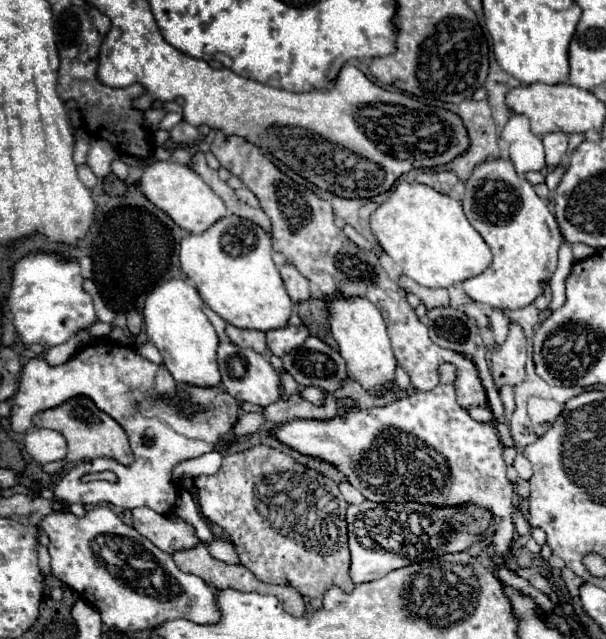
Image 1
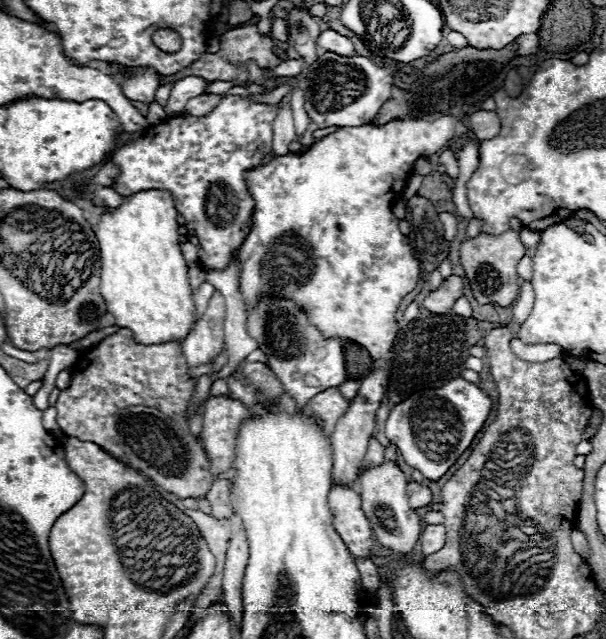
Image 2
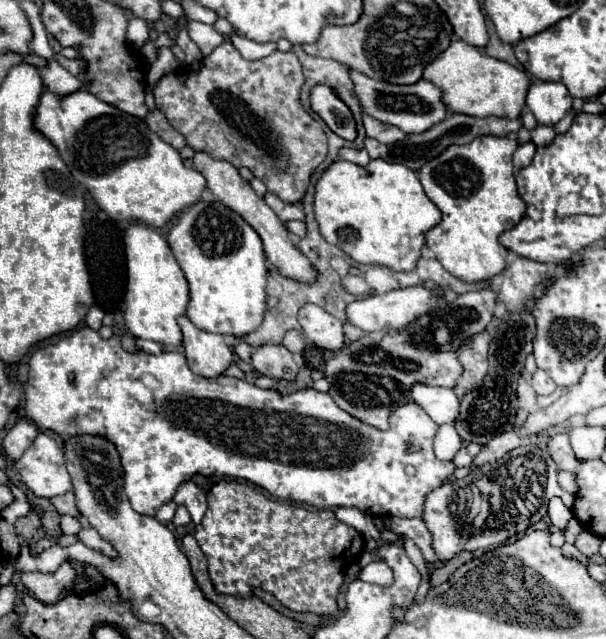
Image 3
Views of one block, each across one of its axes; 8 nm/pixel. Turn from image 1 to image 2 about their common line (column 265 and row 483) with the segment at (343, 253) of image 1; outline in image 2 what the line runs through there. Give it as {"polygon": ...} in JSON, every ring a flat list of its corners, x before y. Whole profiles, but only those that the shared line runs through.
{"polygon":[[120,328,118,332,104,338,90,350,74,368,72,382,66,390,60,392,58,402,54,404,58,410,58,426,66,436,80,438,82,442,94,442,102,450,106,450,116,460,126,466,140,470,144,476,154,480,166,492,178,498,198,498,206,496,208,488,218,476,208,472,208,460,204,448,190,434,188,420,184,418,184,410,194,392,194,380,188,374,188,362,182,354,180,342,162,342,162,344,138,344,134,334,128,328]]}

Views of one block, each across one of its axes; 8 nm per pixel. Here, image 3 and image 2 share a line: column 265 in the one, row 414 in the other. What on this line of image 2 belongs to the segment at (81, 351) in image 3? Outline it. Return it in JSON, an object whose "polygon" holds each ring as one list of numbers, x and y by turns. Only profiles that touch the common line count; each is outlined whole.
{"polygon":[[454,378,442,388,420,390,408,400,396,404,386,420,386,438,398,446,410,468,422,472,428,480,438,480,470,446,490,410,492,400,476,384]]}

